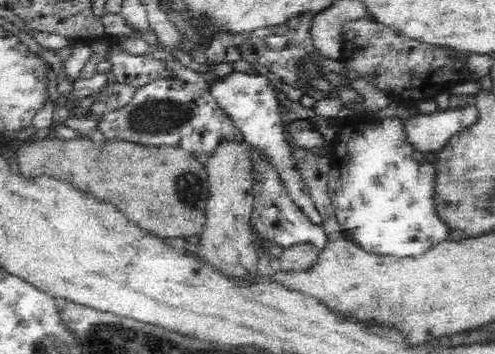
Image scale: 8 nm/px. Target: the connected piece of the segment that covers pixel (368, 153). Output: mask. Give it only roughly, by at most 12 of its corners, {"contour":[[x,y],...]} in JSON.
{"contour":[[402,121],[340,126],[327,185],[366,251],[418,255],[450,234],[432,164]]}

